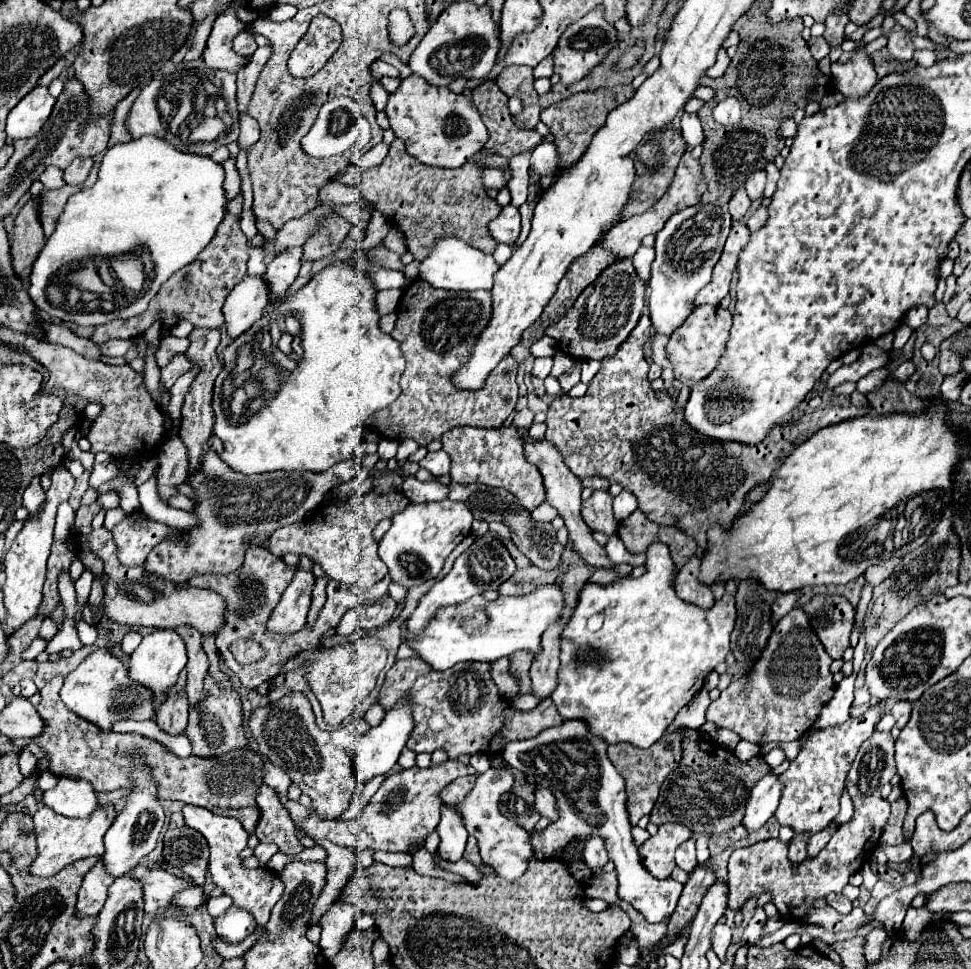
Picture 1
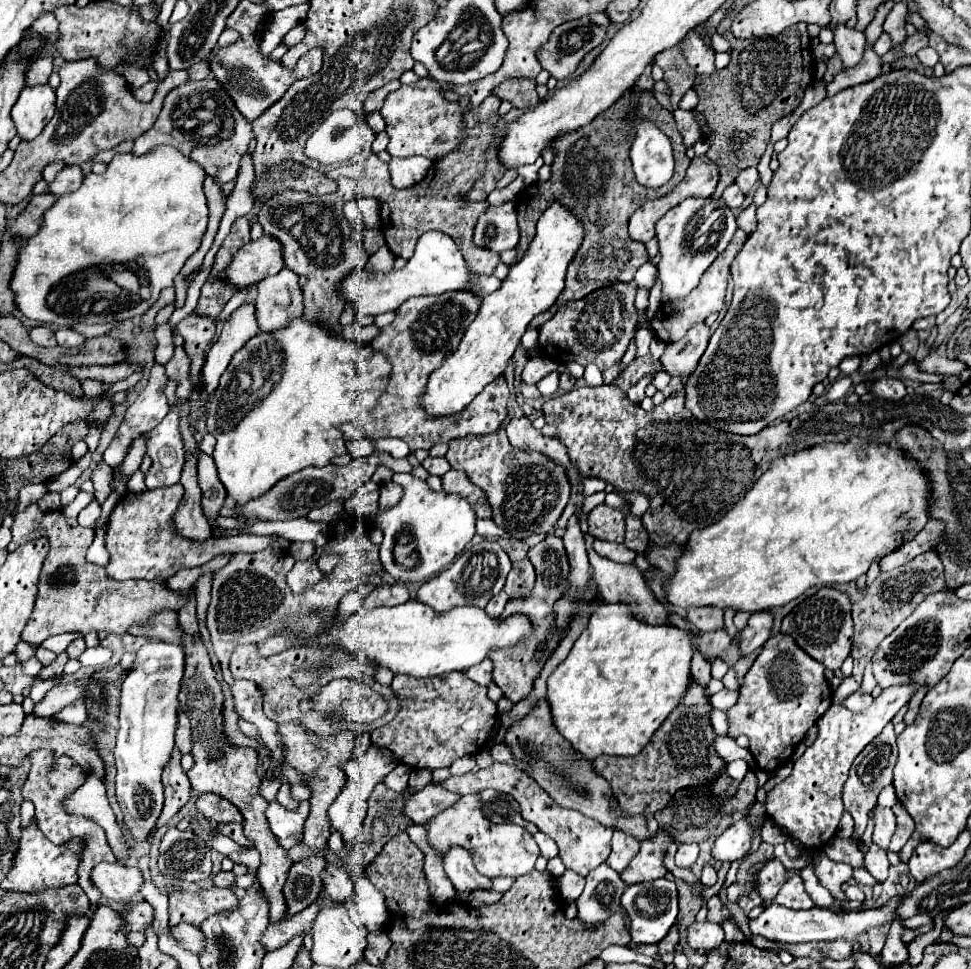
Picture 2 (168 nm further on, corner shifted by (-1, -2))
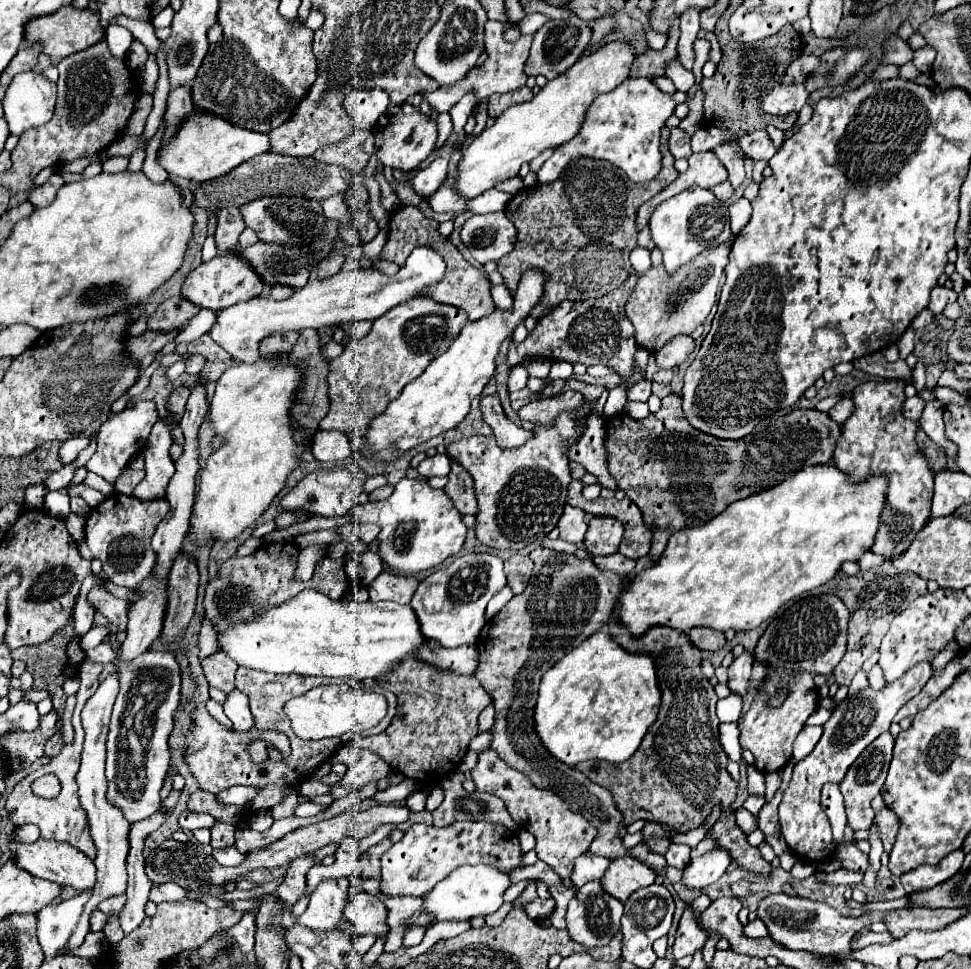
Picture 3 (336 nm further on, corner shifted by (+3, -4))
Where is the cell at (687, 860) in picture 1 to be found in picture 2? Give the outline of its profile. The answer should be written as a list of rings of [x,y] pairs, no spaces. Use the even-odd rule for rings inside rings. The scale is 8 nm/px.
[[[681,843],[675,853],[675,865],[677,867],[691,867],[697,861],[697,855],[699,855],[699,845]]]

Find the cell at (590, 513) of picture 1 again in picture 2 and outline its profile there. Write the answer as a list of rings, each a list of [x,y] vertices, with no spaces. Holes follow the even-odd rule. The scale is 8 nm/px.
[[[601,503],[593,511],[589,511],[587,523],[589,523],[589,533],[595,539],[617,541],[617,543],[623,541],[623,535],[625,535],[625,517],[621,515],[621,511]]]

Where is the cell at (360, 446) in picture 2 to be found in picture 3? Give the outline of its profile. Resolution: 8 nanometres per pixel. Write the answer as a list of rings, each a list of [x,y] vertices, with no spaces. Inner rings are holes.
[[[317,431],[315,439],[311,443],[311,453],[317,461],[333,463],[333,461],[343,461],[349,455],[353,455],[353,449],[351,449],[349,437],[345,433]]]

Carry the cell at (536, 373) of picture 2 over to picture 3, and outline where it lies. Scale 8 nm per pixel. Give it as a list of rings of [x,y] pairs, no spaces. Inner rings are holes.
[[[517,365],[517,367],[513,367],[511,369],[511,373],[509,373],[509,381],[507,381],[507,389],[513,393],[513,391],[519,391],[519,389],[523,389],[525,387],[525,383],[527,383],[527,369],[523,367],[523,365]]]

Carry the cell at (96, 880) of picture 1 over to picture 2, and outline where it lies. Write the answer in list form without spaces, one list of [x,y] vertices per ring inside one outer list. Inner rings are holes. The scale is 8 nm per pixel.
[[[39,749],[39,751],[31,751],[27,755],[27,759],[31,761],[31,769],[29,769],[29,775],[27,775],[27,781],[23,785],[23,797],[33,801],[35,805],[35,815],[37,815],[37,821],[39,821],[39,827],[41,831],[45,833],[45,837],[49,837],[49,841],[53,843],[61,843],[61,841],[69,841],[73,837],[83,837],[87,839],[87,847],[83,851],[83,857],[81,857],[81,865],[79,865],[79,885],[81,889],[87,893],[91,905],[99,905],[103,893],[95,887],[95,883],[89,879],[93,867],[97,863],[115,863],[115,855],[113,855],[113,849],[109,847],[107,843],[107,837],[105,837],[105,831],[93,823],[91,819],[85,819],[85,817],[75,817],[75,815],[67,815],[61,807],[61,799],[65,795],[69,795],[71,791],[75,791],[81,781],[85,781],[87,773],[83,773],[83,769],[79,765],[73,763],[73,759],[69,757],[53,757],[51,751],[47,749]]]

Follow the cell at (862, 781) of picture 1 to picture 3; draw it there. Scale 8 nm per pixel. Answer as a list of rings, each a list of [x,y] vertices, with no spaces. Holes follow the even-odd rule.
[[[887,731],[883,735],[879,735],[859,757],[857,761],[849,767],[845,779],[841,781],[841,793],[845,797],[845,811],[847,811],[847,821],[851,825],[851,829],[869,829],[873,823],[873,809],[871,809],[871,799],[875,795],[879,795],[883,781],[887,777],[887,769],[889,769],[889,761],[891,761],[891,751],[893,751],[893,743],[895,737]]]

